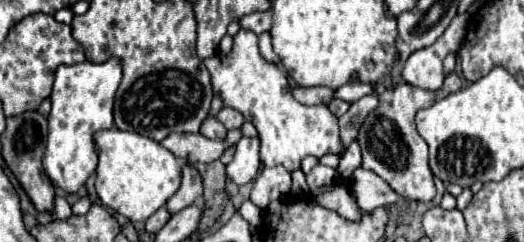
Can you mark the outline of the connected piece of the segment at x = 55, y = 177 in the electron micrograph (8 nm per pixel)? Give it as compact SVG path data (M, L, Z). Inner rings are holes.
M109 57L103 63L93 63L87 59L77 65L59 65L55 71L43 169L53 185L59 185L67 193L79 191L97 167L93 133L113 127L113 99L121 83L121 73L119 57Z

